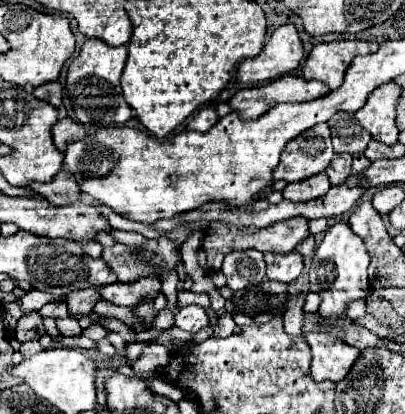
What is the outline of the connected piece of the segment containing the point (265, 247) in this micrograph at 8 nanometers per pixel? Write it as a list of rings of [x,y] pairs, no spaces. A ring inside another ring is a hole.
[[[294,217],[288,221],[280,221],[274,223],[270,227],[264,229],[256,229],[256,227],[236,227],[230,223],[222,223],[222,221],[214,221],[210,223],[210,227],[204,231],[204,239],[202,239],[202,249],[206,253],[208,259],[208,271],[220,271],[222,259],[236,249],[256,249],[262,253],[290,253],[294,251],[294,247],[298,245],[298,241],[302,241],[304,237],[308,237],[308,221],[304,217]]]

